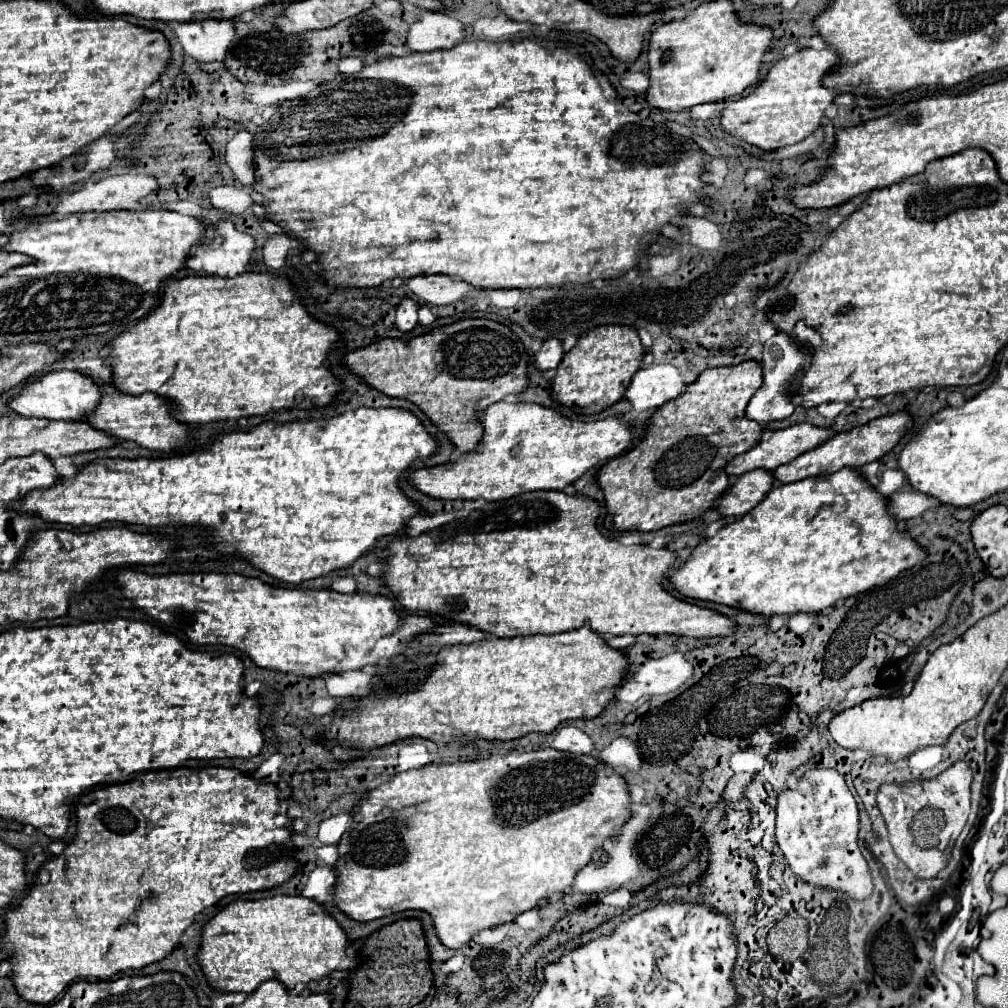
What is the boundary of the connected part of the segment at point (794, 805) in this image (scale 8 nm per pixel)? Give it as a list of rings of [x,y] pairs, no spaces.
[[[810,769],[798,781],[796,791],[778,795],[776,839],[794,875],[808,885],[844,893],[854,901],[866,901],[874,885],[868,863],[858,849],[858,831],[856,801],[836,769]]]

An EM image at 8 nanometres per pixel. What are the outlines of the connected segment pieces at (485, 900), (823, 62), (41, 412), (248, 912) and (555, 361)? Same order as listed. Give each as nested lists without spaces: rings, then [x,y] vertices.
[[[544,747],[534,751],[512,751],[506,755],[490,755],[486,759],[476,757],[470,761],[456,761],[456,763],[430,763],[422,769],[410,769],[406,773],[398,773],[388,783],[368,793],[368,799],[358,805],[360,811],[358,815],[354,815],[354,825],[342,835],[338,843],[340,859],[336,861],[336,871],[338,871],[336,905],[356,921],[372,921],[404,909],[424,909],[432,915],[440,941],[450,949],[460,949],[476,933],[504,923],[512,923],[520,913],[536,909],[540,901],[548,903],[550,893],[568,891],[574,885],[576,873],[592,861],[594,851],[600,849],[604,841],[616,837],[616,833],[632,817],[630,811],[632,801],[630,801],[628,781],[616,771],[608,771],[608,769],[610,767],[594,755],[578,755],[578,753],[566,753],[552,747]]]
[[[800,49],[790,57],[780,59],[770,67],[766,79],[756,85],[752,93],[740,97],[724,109],[720,119],[722,127],[764,151],[800,143],[822,125],[824,111],[834,103],[836,93],[822,87],[822,79],[838,63],[840,55],[832,49]]]
[[[50,371],[34,383],[26,385],[20,395],[14,397],[12,409],[22,417],[46,417],[46,419],[62,419],[62,421],[78,421],[86,419],[102,399],[104,391],[98,383],[78,371]]]
[[[276,895],[266,899],[238,899],[212,917],[202,929],[202,949],[198,951],[198,961],[206,973],[206,979],[212,987],[222,991],[256,991],[268,979],[280,979],[288,989],[294,989],[298,983],[320,981],[332,971],[354,969],[362,961],[360,953],[348,951],[348,935],[340,923],[330,915],[330,911],[316,903],[314,899],[302,895]]]
[[[546,339],[542,349],[536,353],[534,357],[534,365],[540,369],[540,371],[548,371],[548,369],[554,369],[560,365],[560,359],[564,357],[564,347],[562,347],[562,341],[558,339]]]

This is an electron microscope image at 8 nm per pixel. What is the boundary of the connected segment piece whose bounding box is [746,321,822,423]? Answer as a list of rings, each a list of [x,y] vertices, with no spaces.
[[[798,321],[794,327],[794,337],[790,337],[786,331],[778,331],[774,337],[770,337],[764,343],[764,359],[762,359],[764,383],[746,407],[748,419],[758,421],[758,423],[770,423],[770,421],[786,419],[792,415],[792,411],[796,409],[794,393],[800,387],[800,379],[804,377],[804,371],[810,367],[814,349],[818,347],[820,341],[822,341],[820,331],[806,327],[804,321]]]

